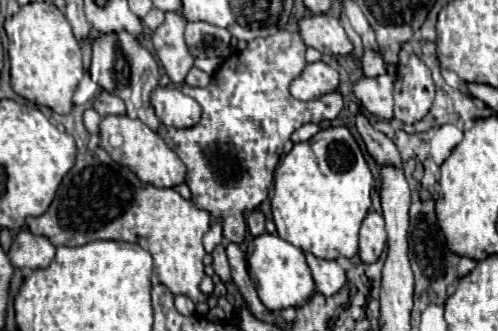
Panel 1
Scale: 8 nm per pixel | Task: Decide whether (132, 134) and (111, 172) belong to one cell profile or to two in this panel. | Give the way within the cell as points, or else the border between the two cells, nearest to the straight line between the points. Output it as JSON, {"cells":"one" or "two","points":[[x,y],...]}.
{"cells":"two","points":[[100,147],[109,152],[109,155],[118,164],[132,170],[143,183],[152,184],[156,188],[174,188]]}

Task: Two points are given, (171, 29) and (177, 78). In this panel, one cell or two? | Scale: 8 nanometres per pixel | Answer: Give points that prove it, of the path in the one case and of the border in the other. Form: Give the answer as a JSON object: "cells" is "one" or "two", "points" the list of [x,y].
{"cells":"one","points":[[178,53],[174,70]]}

